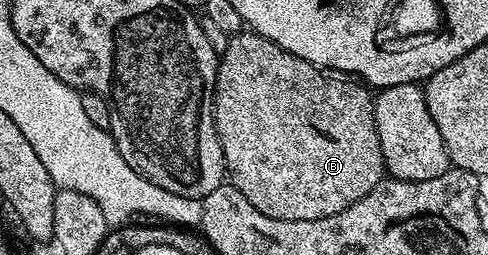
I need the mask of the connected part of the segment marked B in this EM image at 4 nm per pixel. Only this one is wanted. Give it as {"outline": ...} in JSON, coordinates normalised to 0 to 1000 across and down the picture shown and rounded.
{"outline":[[[523,125],[473,137],[463,204],[449,216],[447,227],[443,380],[434,388],[434,451],[443,490],[443,529],[459,600],[459,663],[473,725],[486,729],[496,753],[496,769],[504,769],[504,784],[512,784],[512,800],[520,800],[520,816],[529,816],[529,831],[537,831],[561,863],[660,863],[668,847],[684,847],[693,831],[717,816],[717,800],[742,784],[742,769],[756,761],[773,722],[787,710],[791,671],[783,565],[775,549],[775,502],[766,455],[768,420],[764,357],[752,333],[730,314],[715,314],[705,298],[682,298],[658,263],[643,255],[641,243],[619,235],[619,220],[602,220],[602,204],[586,204],[586,188],[561,173],[561,157],[545,157],[545,141]]]}

